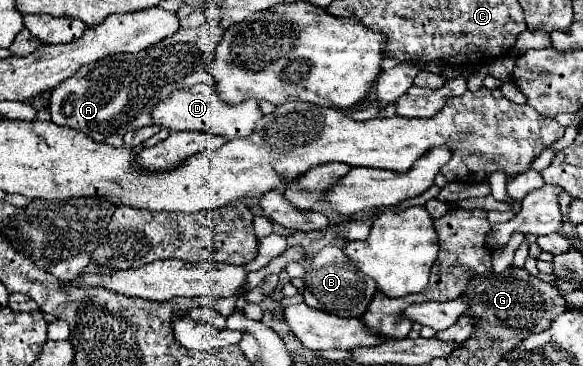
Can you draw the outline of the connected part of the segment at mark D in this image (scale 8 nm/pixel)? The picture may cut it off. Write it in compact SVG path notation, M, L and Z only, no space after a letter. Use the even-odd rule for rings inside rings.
M195 84L185 90L173 92L169 98L161 100L151 108L151 120L157 126L171 128L173 132L179 130L203 130L211 134L219 134L225 138L239 138L239 136L249 136L253 132L255 122L261 118L259 112L259 102L257 100L245 100L241 104L225 104L219 100L215 84Z

